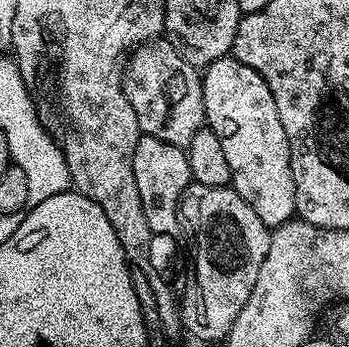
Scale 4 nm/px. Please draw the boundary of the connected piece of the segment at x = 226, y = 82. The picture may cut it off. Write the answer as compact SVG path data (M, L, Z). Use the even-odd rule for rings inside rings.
M233 56L216 60L211 66L205 67L201 75L205 125L216 132L216 137L224 148L224 160L228 160L228 168L232 168L230 186L246 201L248 208L252 208L252 212L256 212L256 216L264 220L266 226L283 226L295 217L296 188L292 180L288 132L284 132L284 124L280 124L280 112L276 112L276 100L268 84L264 84L260 72L248 68L248 64Z

